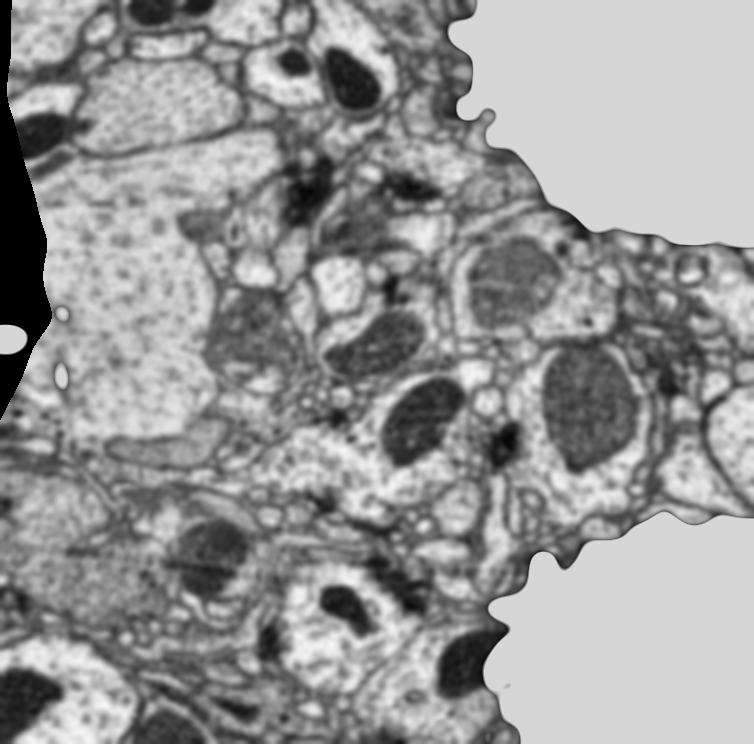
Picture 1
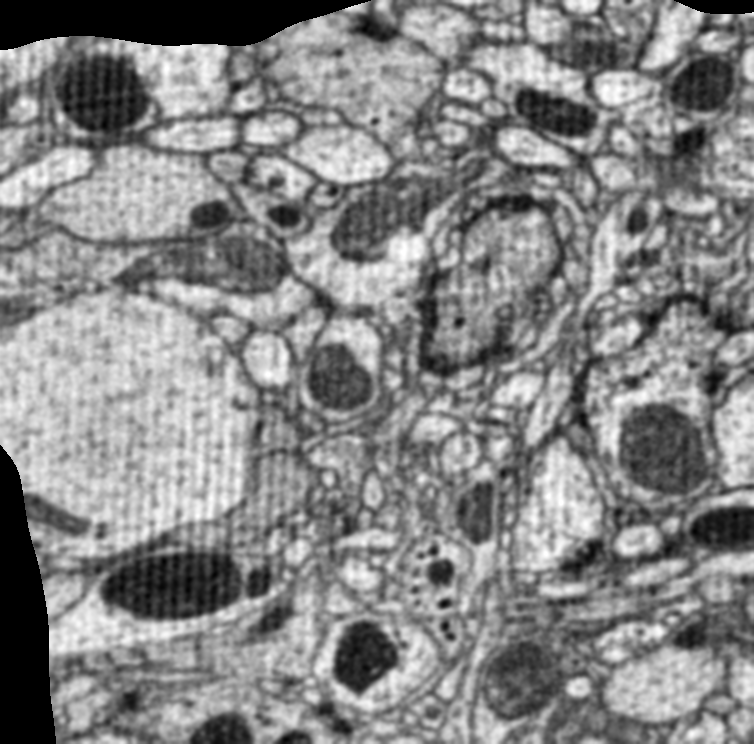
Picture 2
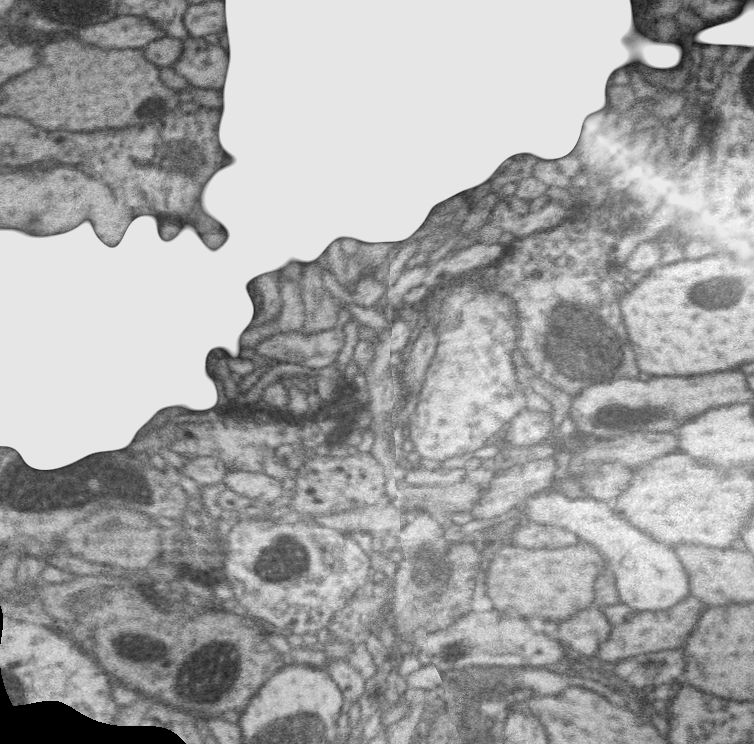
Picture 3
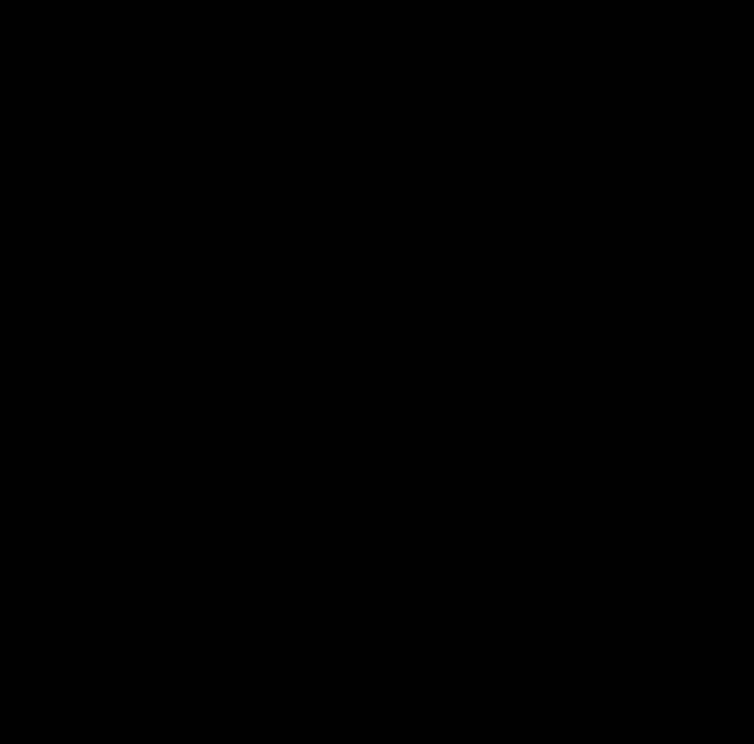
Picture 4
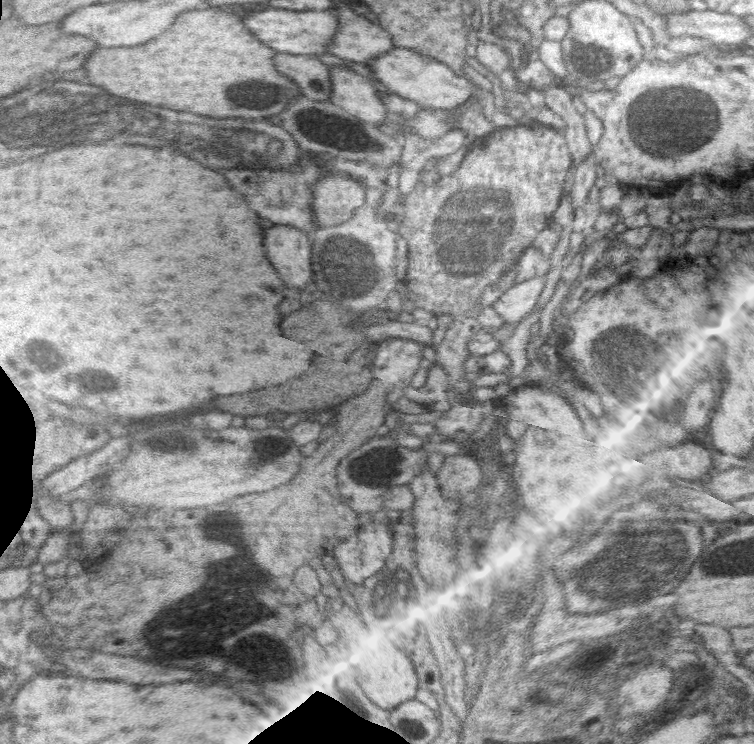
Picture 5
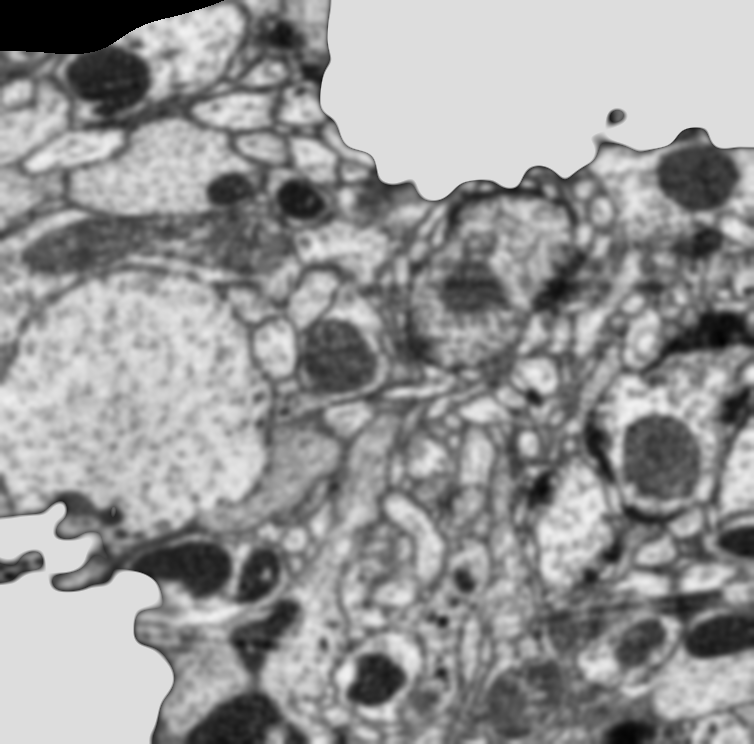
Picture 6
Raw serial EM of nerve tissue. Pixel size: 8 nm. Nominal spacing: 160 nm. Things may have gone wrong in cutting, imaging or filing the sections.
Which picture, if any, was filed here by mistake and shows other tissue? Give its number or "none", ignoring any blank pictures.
none

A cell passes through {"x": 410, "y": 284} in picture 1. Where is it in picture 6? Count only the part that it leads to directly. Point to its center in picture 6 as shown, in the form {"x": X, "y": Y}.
{"x": 488, "y": 410}

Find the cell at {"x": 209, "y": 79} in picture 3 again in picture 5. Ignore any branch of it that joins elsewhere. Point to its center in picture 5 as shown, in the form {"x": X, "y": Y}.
{"x": 355, "y": 93}

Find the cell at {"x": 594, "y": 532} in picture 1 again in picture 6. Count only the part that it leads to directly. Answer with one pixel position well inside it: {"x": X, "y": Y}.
{"x": 658, "y": 554}

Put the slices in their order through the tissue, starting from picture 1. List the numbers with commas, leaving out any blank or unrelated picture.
1, 3, 2, 6, 5

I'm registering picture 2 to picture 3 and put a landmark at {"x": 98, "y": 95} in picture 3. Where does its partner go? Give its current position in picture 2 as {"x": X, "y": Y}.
{"x": 139, "y": 207}

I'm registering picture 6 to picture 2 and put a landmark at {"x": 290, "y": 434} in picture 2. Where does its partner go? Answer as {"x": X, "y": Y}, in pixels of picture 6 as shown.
{"x": 282, "y": 420}

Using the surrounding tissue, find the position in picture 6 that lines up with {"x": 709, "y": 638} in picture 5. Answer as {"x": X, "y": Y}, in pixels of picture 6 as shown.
{"x": 722, "y": 718}

